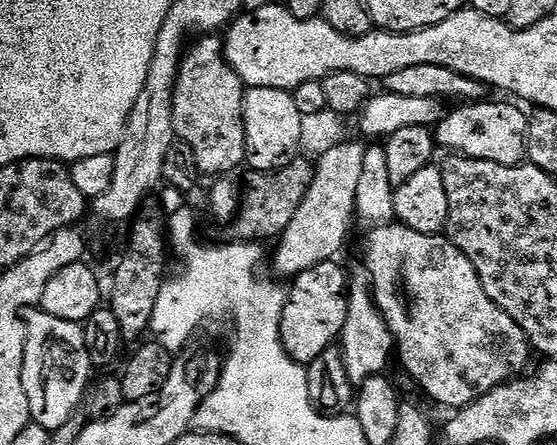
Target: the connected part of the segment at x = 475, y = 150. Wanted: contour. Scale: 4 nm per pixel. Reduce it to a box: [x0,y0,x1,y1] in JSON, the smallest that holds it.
[434,101,528,167]

